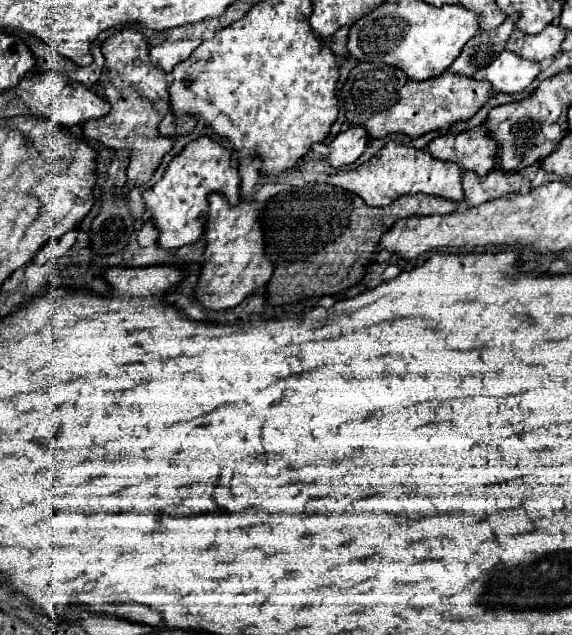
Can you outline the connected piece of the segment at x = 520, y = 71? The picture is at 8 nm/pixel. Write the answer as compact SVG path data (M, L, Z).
M503 50L497 56L497 60L485 68L485 72L487 72L487 82L491 82L495 92L519 94L537 78L541 66L539 62L513 54L511 50Z

